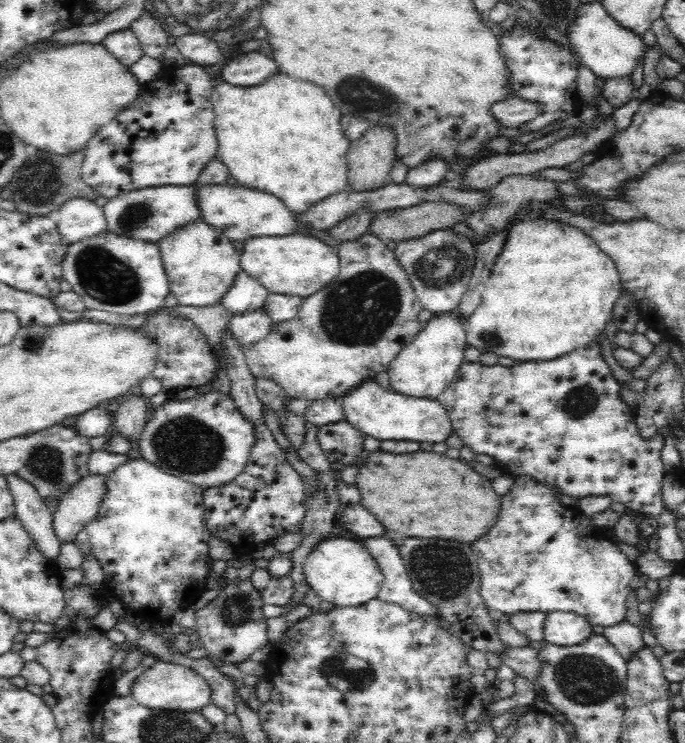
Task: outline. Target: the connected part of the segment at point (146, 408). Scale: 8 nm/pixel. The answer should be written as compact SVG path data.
M142 395L126 396L127 400L116 410L113 415L114 429L121 438L127 442L140 441L149 418L150 406Z

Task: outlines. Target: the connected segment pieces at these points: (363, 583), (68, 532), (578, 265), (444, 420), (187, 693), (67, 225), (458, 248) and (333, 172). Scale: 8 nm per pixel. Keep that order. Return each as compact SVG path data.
M339 533L324 539L304 561L305 578L311 590L335 607L355 607L376 598L383 576L379 564L361 541Z
M90 473L76 484L72 484L68 492L58 496L58 510L52 514L52 528L55 529L60 544L74 540L74 536L84 527L84 524L90 523L95 518L105 495L107 495L106 476Z
M528 218L511 221L505 230L504 248L498 252L496 262L490 268L480 304L465 324L468 345L481 353L494 352L499 357L506 356L524 363L555 360L596 340L596 336L604 331L606 320L612 316L614 302L623 290L612 260L584 232L559 221Z
M367 379L348 390L339 400L348 422L360 433L380 440L410 440L414 442L445 442L453 431L447 410L437 400L404 396L380 387L375 379Z
M158 660L133 680L130 695L146 708L161 710L200 711L203 706L211 703L211 688L204 677L182 664Z
M88 199L67 200L54 217L60 237L69 245L96 236L105 230L102 206L96 206L94 202L88 202Z
M450 229L434 230L426 236L397 242L394 251L424 310L430 310L435 316L456 312L475 264L476 249L468 237Z
M278 72L258 86L217 85L210 100L215 112L213 125L218 141L217 158L228 167L236 184L280 197L294 214L306 211L328 196L348 190L347 152L350 141L344 138L338 126L342 116L340 110L320 86L292 80L286 73Z

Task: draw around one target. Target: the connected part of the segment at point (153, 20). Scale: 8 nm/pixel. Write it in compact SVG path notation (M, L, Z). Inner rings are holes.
M149 10L146 11L140 20L133 22L130 30L139 40L143 54L162 62L164 52L169 46L168 34L165 25L155 17L155 14Z

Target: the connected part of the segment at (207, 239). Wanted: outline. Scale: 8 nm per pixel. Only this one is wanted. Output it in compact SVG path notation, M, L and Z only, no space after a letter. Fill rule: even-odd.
M201 218L158 240L156 245L167 273L169 292L182 306L218 304L224 292L235 282L236 272L241 268L241 253L236 251L232 239Z

